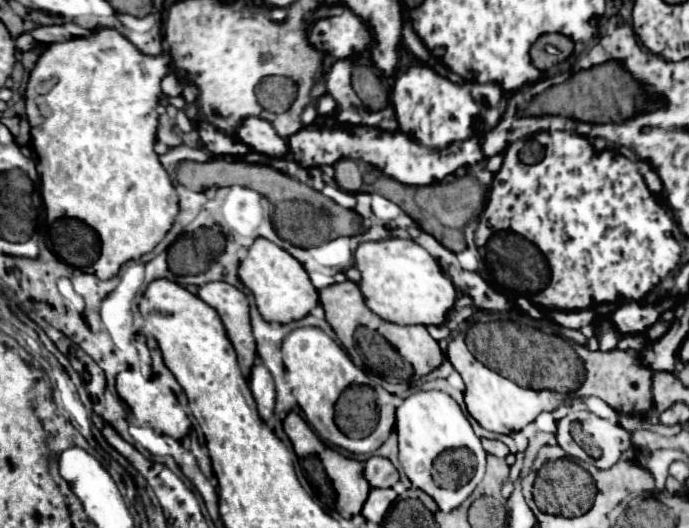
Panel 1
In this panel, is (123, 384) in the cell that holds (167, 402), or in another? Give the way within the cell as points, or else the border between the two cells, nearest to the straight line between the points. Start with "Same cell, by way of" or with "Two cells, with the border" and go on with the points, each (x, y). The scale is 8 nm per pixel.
Same cell, by way of (150, 408)

